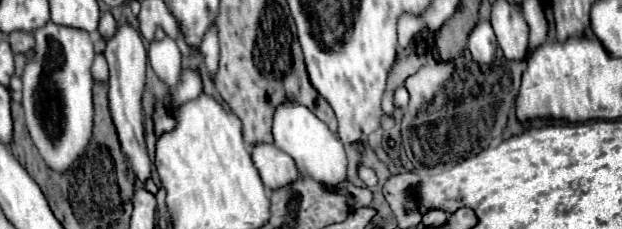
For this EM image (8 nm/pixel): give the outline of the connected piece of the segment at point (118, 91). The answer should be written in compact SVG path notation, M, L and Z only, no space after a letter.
M126 23L124 27L118 27L116 35L106 41L104 57L110 67L110 79L108 79L110 111L112 111L112 119L114 119L118 137L120 137L122 151L130 159L136 177L146 181L152 173L148 151L146 151L146 141L144 141L144 131L142 131L142 91L144 91L144 73L146 73L148 55L142 45L140 33L130 23Z

